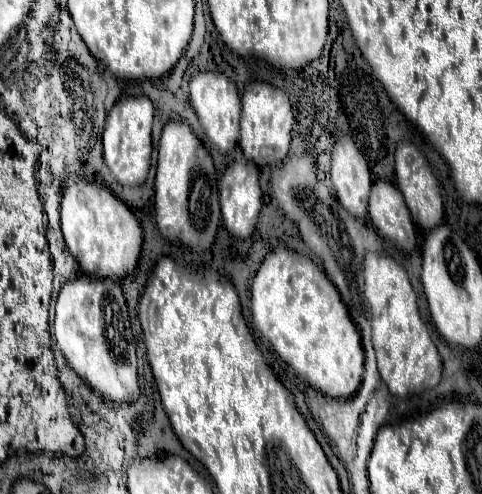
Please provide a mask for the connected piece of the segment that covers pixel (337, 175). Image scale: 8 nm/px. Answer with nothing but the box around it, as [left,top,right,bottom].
[331,134,373,222]

